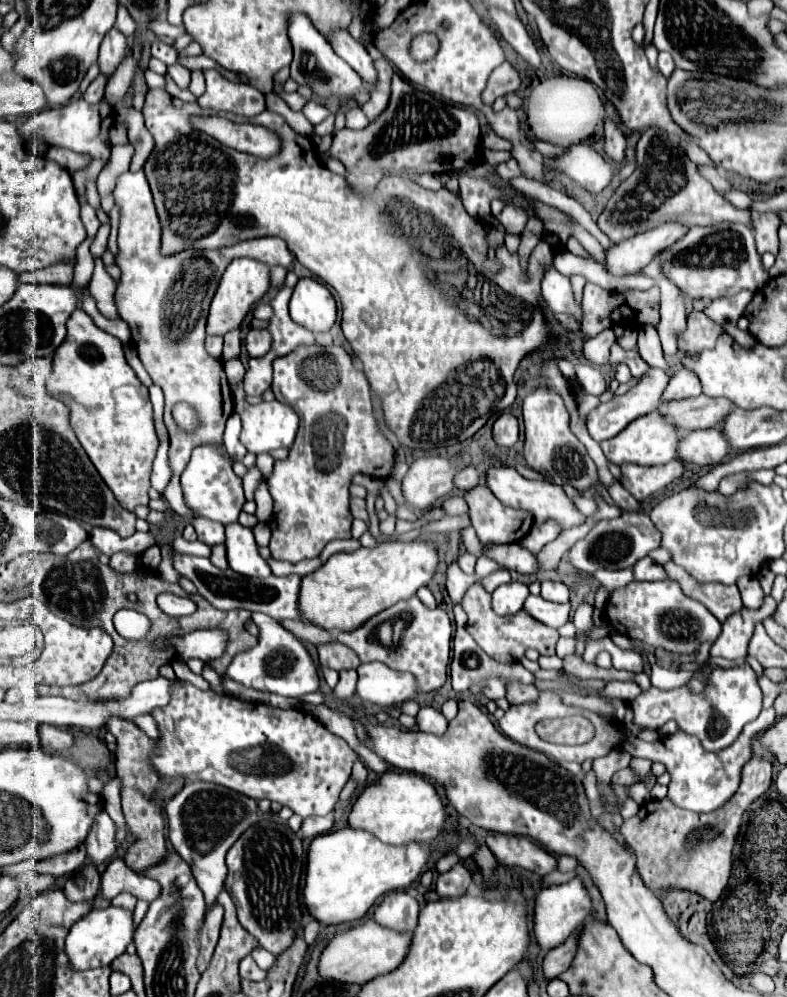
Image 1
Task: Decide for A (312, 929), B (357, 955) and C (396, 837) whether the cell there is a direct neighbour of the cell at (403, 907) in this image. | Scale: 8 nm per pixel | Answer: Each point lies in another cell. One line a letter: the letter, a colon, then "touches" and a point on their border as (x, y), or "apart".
A: apart
B: touches (390, 929)
C: apart

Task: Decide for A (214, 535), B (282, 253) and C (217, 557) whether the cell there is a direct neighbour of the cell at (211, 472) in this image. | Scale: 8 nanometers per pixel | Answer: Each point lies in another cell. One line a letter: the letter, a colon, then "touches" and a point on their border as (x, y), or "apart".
A: touches (210, 518)
B: touches (184, 470)
C: apart

